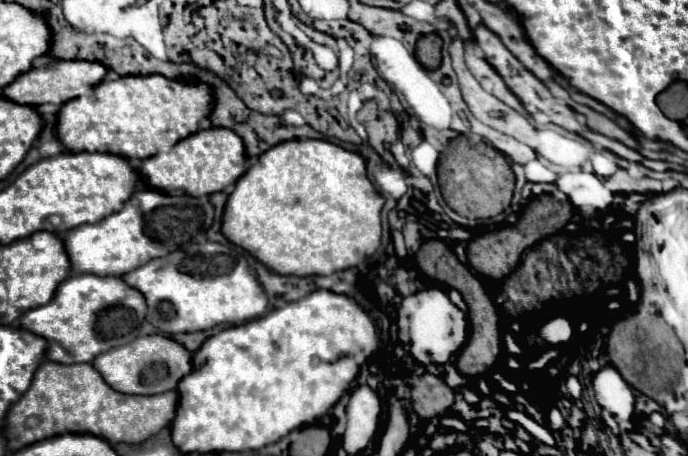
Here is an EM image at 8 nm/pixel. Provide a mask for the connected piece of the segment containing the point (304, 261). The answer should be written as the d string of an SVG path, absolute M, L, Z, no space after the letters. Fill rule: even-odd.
M290 140L272 146L236 180L224 206L222 234L274 274L328 276L356 266L376 252L382 236L382 204L384 198L372 188L362 156L326 140Z

